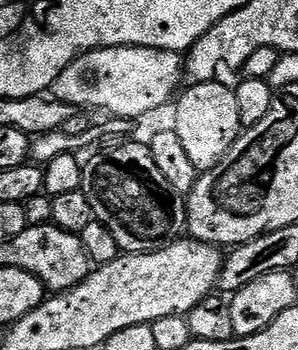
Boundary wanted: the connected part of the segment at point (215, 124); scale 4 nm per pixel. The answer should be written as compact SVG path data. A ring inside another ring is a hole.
M220 83L192 84L188 89L185 87L175 101L177 104L174 131L178 134L178 138L182 138L182 146L197 170L214 167L230 150L230 146L242 131L235 91Z

